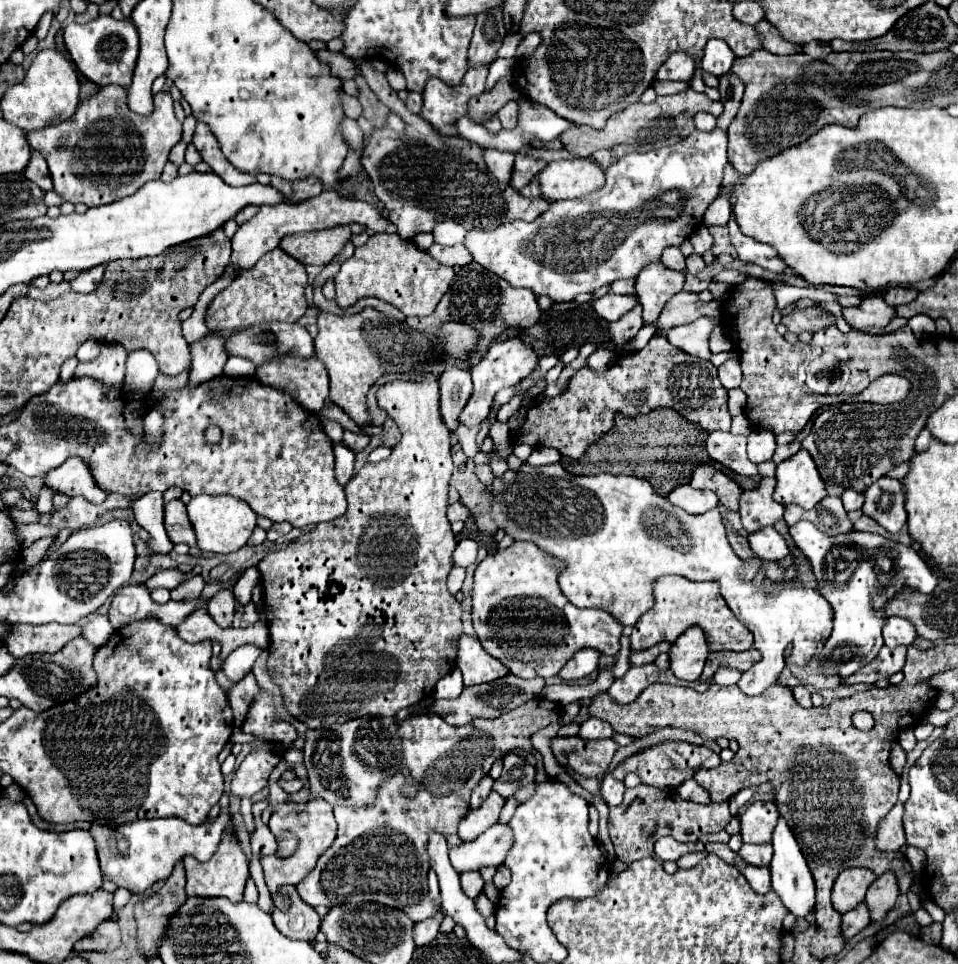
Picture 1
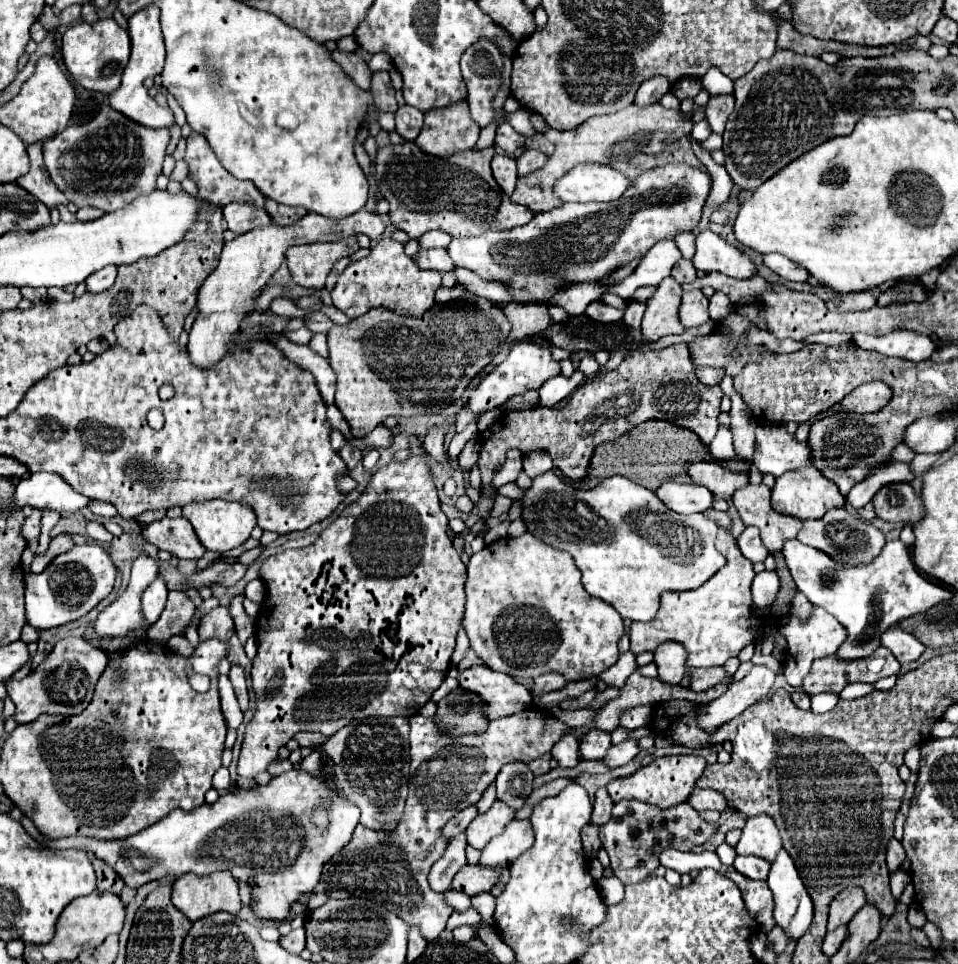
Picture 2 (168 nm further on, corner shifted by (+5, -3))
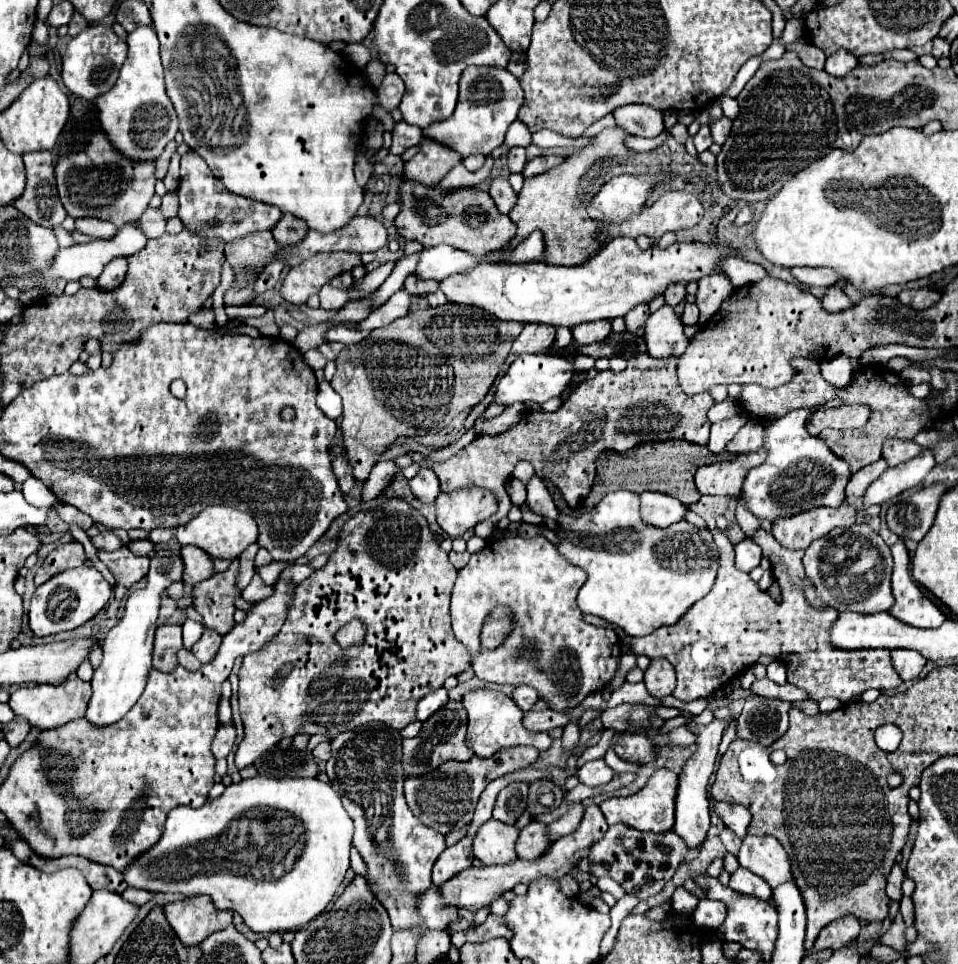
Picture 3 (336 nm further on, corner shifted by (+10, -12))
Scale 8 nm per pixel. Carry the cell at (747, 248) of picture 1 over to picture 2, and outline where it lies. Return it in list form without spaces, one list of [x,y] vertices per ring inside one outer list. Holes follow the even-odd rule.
[[[766,254],[764,264],[784,280],[806,282],[810,278],[810,272],[802,264],[796,264],[796,262],[792,262],[790,258],[786,258],[782,254]]]

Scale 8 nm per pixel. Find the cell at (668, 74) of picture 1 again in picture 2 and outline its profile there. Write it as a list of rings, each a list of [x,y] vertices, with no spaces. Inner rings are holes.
[[[654,76],[654,78],[642,82],[642,86],[636,92],[634,104],[636,106],[656,104],[666,92],[670,92],[670,82],[668,80],[662,80],[662,76]]]

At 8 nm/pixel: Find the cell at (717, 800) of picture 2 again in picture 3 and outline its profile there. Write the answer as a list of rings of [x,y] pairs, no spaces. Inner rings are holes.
[[[715,801],[713,811],[725,823],[725,827],[729,827],[737,837],[745,837],[747,825],[751,821],[751,813],[743,805],[731,805],[725,801],[719,801],[719,803]]]

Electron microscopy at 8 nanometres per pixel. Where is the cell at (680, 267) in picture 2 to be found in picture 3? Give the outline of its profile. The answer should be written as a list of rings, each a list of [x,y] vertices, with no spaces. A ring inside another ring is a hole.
[[[673,283],[665,289],[665,303],[669,303],[671,307],[675,307],[677,303],[681,303],[685,299],[687,291],[685,291],[685,283]]]

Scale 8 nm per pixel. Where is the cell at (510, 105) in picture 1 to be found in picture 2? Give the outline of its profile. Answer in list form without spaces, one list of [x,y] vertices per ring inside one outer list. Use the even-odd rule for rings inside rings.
[[[508,122],[502,124],[498,130],[496,130],[496,140],[494,140],[496,146],[500,146],[502,150],[506,152],[516,152],[520,146],[526,144],[526,138],[522,134],[518,134]]]

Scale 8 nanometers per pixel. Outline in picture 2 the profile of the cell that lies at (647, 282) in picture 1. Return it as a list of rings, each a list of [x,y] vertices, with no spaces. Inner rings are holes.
[[[666,278],[658,292],[646,302],[646,314],[642,320],[642,334],[650,342],[658,342],[668,334],[682,334],[684,326],[678,318],[682,304],[682,286],[674,278]]]

